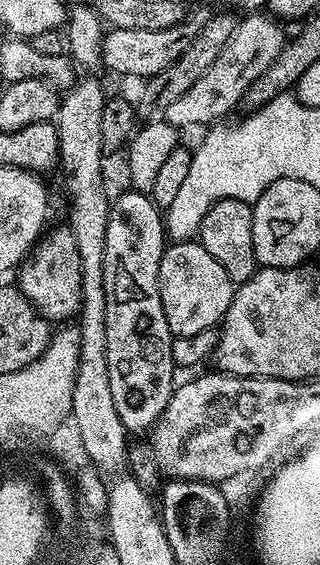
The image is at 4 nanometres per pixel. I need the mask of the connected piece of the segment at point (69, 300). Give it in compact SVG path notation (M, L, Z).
M62 226L54 233L43 235L34 246L30 256L19 267L19 291L33 303L43 317L51 322L70 322L82 310L82 267L80 250L76 250L76 238L69 226Z

